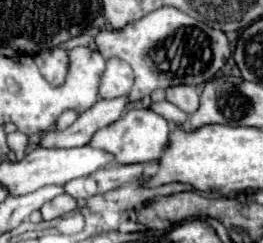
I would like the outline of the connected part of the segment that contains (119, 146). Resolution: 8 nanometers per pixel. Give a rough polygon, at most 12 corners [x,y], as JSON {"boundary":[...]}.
{"boundary":[[130,109],[96,131],[88,145],[120,165],[157,160],[170,125],[148,109]]}

